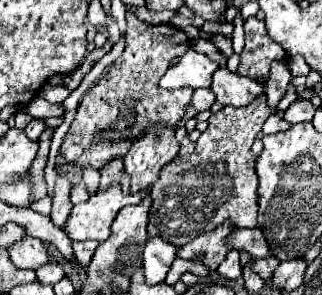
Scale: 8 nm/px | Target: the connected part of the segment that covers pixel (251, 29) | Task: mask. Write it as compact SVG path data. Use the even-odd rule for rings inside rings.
M257 18L245 20L245 48L241 52L241 62L237 74L249 76L253 80L269 80L271 62L287 62L287 52L271 40L265 24Z

